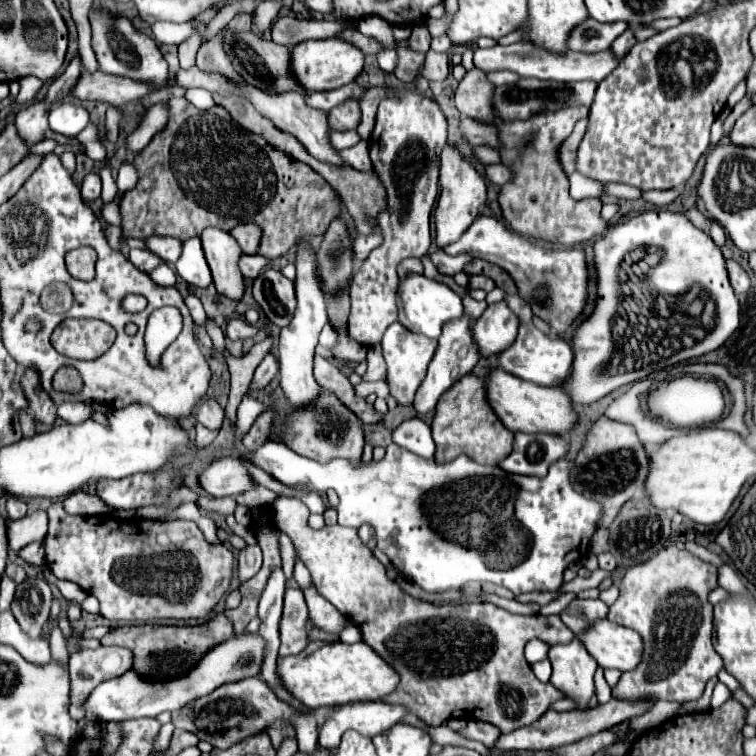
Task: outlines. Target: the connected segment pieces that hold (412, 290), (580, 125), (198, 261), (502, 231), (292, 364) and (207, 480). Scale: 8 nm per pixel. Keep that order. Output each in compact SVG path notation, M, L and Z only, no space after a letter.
M407 272L407 276L403 280L399 280L397 306L399 306L399 322L407 330L411 330L415 334L425 334L435 340L441 334L443 322L459 318L463 314L461 298L447 284L431 280L423 274L415 274L415 272Z
M579 120L575 124L575 130L571 132L571 136L561 144L561 150L559 150L559 158L561 158L561 164L565 168L567 174L573 174L575 172L575 160L577 160L577 148L585 136L585 130L587 130L587 120Z
M193 236L187 242L183 242L183 254L177 260L175 268L177 268L177 274L191 286L207 288L213 282L199 236Z
M479 216L457 242L445 248L445 252L455 256L465 252L507 270L513 276L519 294L531 302L535 316L545 320L557 334L563 334L583 312L587 298L587 268L581 246L567 250L541 248L531 242L531 238L509 230L499 220L491 216Z
M307 240L299 244L295 266L297 266L297 280L295 280L297 312L291 324L281 330L277 350L279 350L279 364L281 364L281 372L279 372L281 388L285 396L289 398L289 402L293 404L293 408L303 410L307 404L313 404L321 396L321 390L319 390L321 386L313 378L313 354L315 354L319 332L329 322L329 318L327 318L327 302L325 302L325 296L321 292L321 284L315 272L315 254L307 246Z
M217 458L205 466L199 474L199 486L215 496L235 496L253 488L253 480L247 474L245 466L233 458Z

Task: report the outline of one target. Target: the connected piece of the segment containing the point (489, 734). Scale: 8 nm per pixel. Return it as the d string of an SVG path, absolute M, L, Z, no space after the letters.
M473 719L467 722L465 732L461 730L459 734L469 738L469 740L483 742L487 748L493 748L493 744L495 744L495 740L497 740L497 736L500 736L501 732L493 724Z

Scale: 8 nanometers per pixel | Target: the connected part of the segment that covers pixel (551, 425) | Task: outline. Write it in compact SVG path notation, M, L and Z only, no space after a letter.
M493 368L485 378L487 402L491 404L493 412L511 432L547 432L547 434L565 434L577 422L573 412L571 400L559 388L539 386L527 380L521 380L501 368Z

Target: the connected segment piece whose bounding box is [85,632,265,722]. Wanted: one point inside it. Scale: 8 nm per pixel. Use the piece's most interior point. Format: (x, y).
(130, 696)

